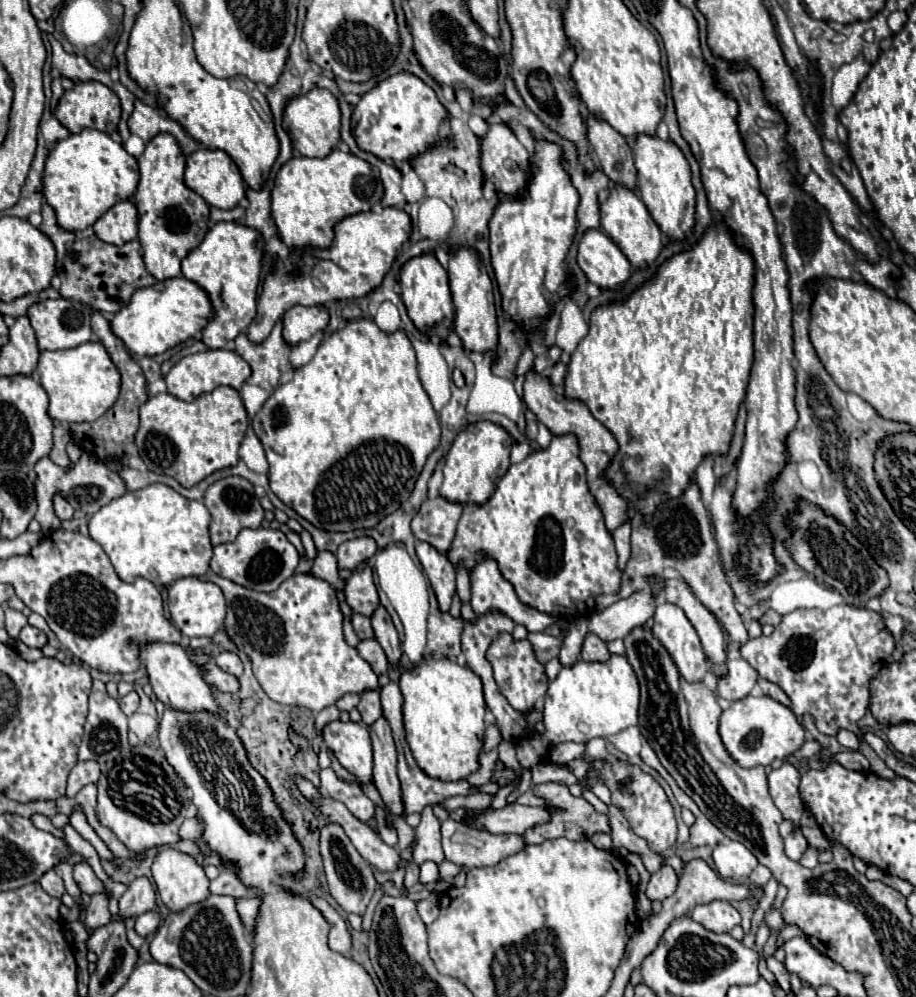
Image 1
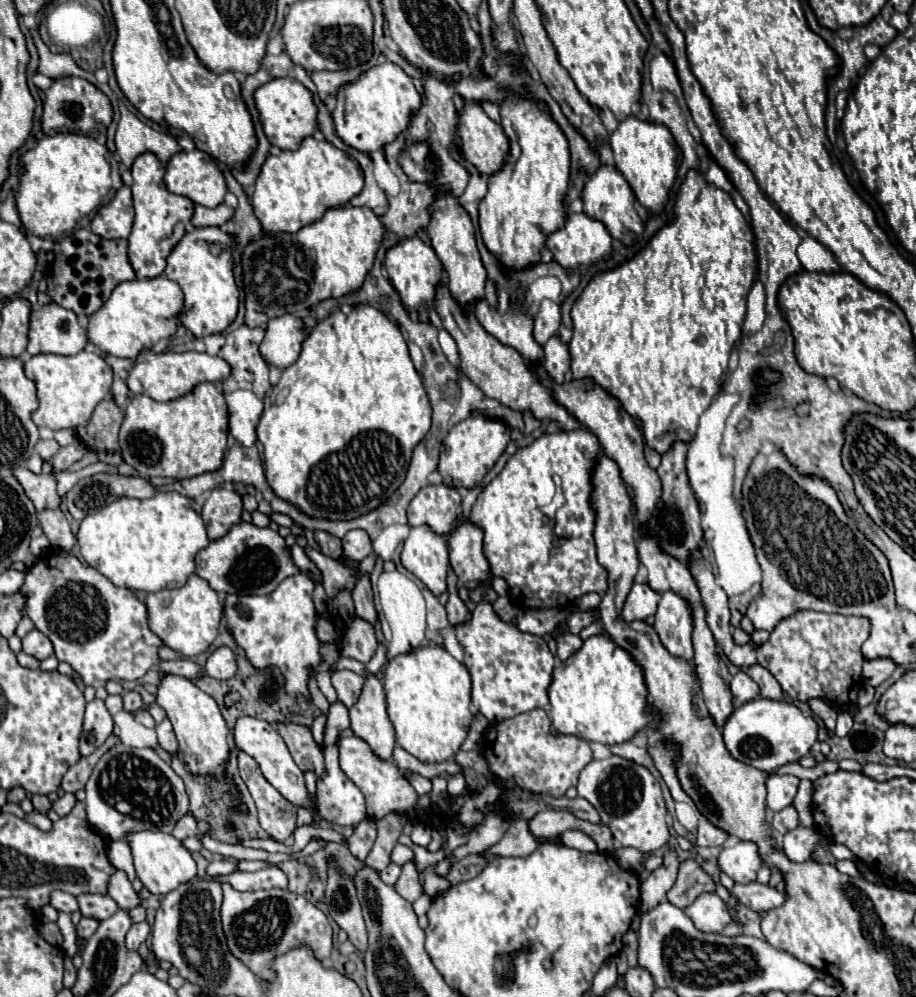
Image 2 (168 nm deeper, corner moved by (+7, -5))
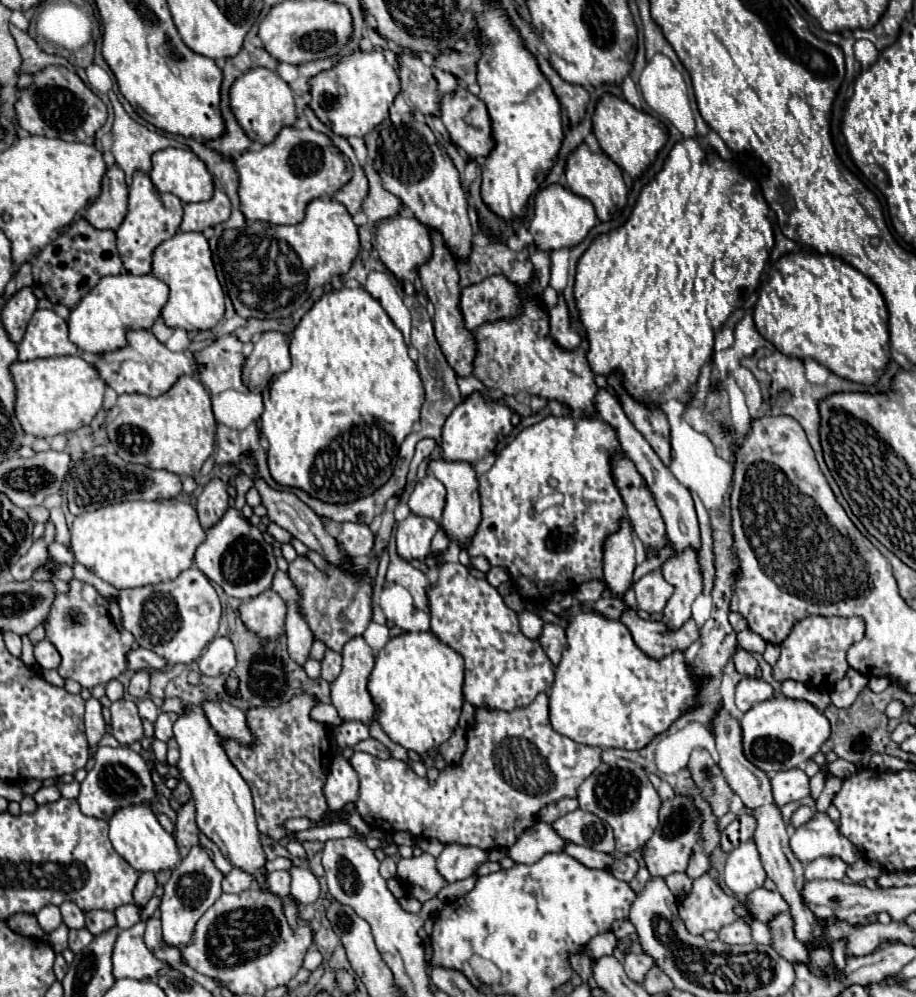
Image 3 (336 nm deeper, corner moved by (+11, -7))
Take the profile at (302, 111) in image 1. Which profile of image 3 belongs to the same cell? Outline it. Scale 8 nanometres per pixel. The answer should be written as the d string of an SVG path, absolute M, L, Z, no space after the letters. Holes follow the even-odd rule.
M256 67L244 71L230 87L230 109L238 121L238 125L244 129L244 133L262 145L268 145L274 141L276 133L284 125L294 125L296 121L296 107L294 107L294 95L286 81L278 77L276 71L270 71L266 67Z

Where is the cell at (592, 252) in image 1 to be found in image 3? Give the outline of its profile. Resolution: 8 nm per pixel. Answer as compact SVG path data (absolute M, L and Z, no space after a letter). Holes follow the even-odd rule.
M560 183L546 185L540 189L534 197L534 217L530 221L528 231L534 237L534 243L538 249L560 249L560 247L574 247L580 243L588 231L596 225L596 213L592 203L586 197L580 197L572 193L568 187Z

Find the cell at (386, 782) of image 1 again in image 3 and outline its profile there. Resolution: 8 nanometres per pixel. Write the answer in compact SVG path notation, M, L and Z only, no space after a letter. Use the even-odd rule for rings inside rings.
M352 637L342 649L342 671L340 675L330 683L330 693L332 693L332 705L338 709L338 715L344 721L362 721L370 725L370 721L376 717L376 705L366 689L368 677L372 673L374 665L374 653L370 645L364 641L364 637Z

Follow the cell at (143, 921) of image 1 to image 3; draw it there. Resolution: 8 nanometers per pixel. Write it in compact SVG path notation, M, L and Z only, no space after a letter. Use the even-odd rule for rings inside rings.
M140 921L134 927L120 931L114 943L112 953L112 975L114 979L150 979L158 981L158 971L168 967L164 961L156 959L152 951L144 945L144 927L146 923Z

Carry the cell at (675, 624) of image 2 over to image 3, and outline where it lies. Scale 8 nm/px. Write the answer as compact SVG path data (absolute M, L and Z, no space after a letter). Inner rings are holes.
M694 549L674 551L668 561L662 563L662 575L676 587L668 605L662 611L662 621L670 629L682 627L690 619L690 607L702 593L702 573Z

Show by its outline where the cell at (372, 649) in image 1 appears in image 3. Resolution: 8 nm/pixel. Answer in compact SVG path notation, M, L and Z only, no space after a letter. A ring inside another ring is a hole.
M298 555L292 563L288 563L288 577L300 593L300 611L312 629L314 637L322 641L328 649L340 653L344 643L356 635L362 635L372 621L372 579L370 573L354 575L352 571L330 565L326 571L320 571L308 557Z

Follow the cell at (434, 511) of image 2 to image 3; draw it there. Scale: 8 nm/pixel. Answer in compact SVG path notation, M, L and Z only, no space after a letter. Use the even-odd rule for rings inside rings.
M428 473L422 481L416 483L416 487L408 499L408 505L410 505L412 513L440 521L444 505L446 505L446 489L444 489L442 481L432 477L432 473Z

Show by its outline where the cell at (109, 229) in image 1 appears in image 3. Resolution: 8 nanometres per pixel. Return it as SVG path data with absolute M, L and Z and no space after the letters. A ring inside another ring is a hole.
M118 165L106 169L102 177L102 191L94 203L86 209L84 217L96 229L112 229L116 231L126 215L128 203L128 187L124 181L124 171Z

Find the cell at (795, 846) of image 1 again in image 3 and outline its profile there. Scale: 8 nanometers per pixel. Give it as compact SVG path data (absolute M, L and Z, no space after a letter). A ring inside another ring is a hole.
M814 811L808 823L790 833L790 847L802 863L824 855L838 855L850 865L860 857L858 849L838 831L838 825L828 817L828 813L820 811Z

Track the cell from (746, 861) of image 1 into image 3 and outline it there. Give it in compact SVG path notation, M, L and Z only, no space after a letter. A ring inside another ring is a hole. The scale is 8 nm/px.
M746 841L730 851L724 869L724 883L734 895L746 897L754 889L762 887L764 881L766 871L758 859L758 851L752 841Z

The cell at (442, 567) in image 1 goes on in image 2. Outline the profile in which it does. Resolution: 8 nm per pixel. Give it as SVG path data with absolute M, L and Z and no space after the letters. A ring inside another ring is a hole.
M412 527L402 549L402 565L412 571L436 597L446 591L446 577L450 571L448 543L444 537L430 531L430 527Z

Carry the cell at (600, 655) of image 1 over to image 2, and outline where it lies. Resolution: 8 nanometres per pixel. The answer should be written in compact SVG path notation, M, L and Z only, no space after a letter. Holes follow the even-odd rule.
M566 633L566 635L558 635L556 637L556 643L558 643L558 657L564 661L568 659L570 655L574 655L580 647L582 647L582 639L578 635L572 635L572 633Z

